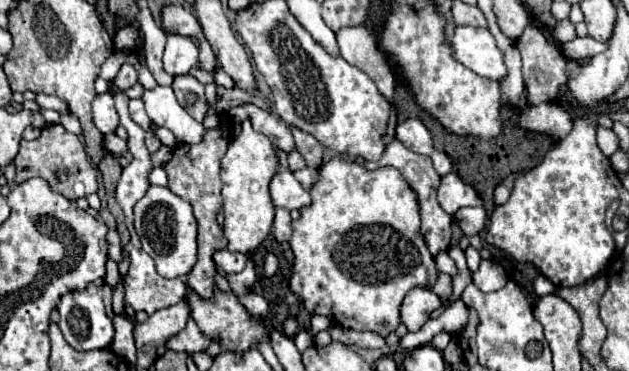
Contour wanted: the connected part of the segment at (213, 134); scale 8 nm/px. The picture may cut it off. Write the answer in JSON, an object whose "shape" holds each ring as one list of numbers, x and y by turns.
{"shape":[[215,127,215,129,207,129,205,137,197,143,197,145,185,145,179,143,173,149,173,157,171,161,165,165,167,177,169,177,169,189,179,195,185,197,191,205,193,205,193,213,197,217,199,223,199,259,197,265,193,267,193,271,189,273,187,279,187,287,193,289,195,293,199,293,201,297,209,299,213,297,213,287,215,287,215,263,213,263,213,253,227,249,227,241,221,233,221,227,217,223,217,213,221,209,221,179,219,179,219,163,229,147,229,139,225,135,227,131,223,127]]}

